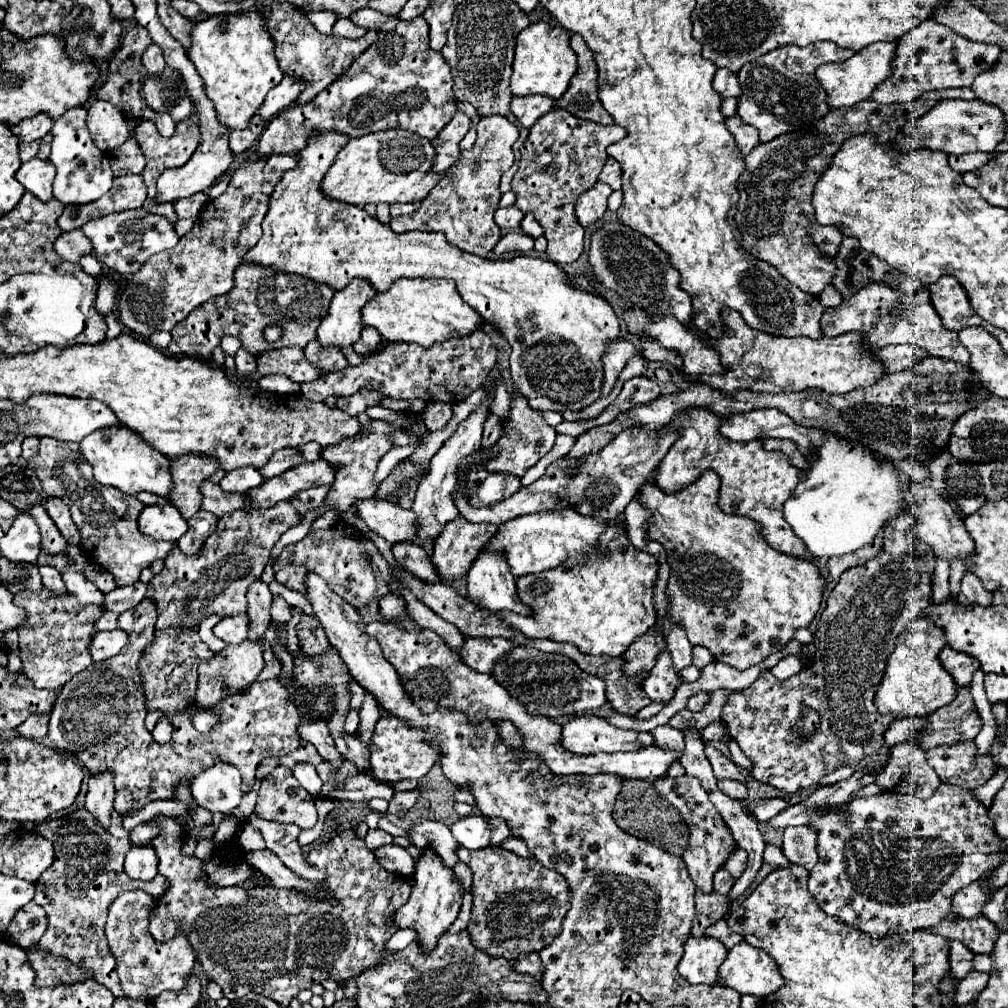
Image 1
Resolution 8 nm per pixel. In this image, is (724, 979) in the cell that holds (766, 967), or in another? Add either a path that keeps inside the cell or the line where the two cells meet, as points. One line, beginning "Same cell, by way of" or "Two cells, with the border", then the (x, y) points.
Same cell, by way of (752, 984)

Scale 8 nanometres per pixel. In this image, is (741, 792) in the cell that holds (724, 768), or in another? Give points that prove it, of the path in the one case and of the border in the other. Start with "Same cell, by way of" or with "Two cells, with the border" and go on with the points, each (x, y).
Two cells, with the border (718, 780), (732, 779), (735, 781), (740, 781), (741, 783), (743, 783), (743, 785), (746, 785)

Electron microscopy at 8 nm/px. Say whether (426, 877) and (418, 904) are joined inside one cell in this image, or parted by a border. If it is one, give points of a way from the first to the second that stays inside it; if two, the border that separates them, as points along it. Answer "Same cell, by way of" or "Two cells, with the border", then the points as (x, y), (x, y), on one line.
Same cell, by way of (417, 898)

